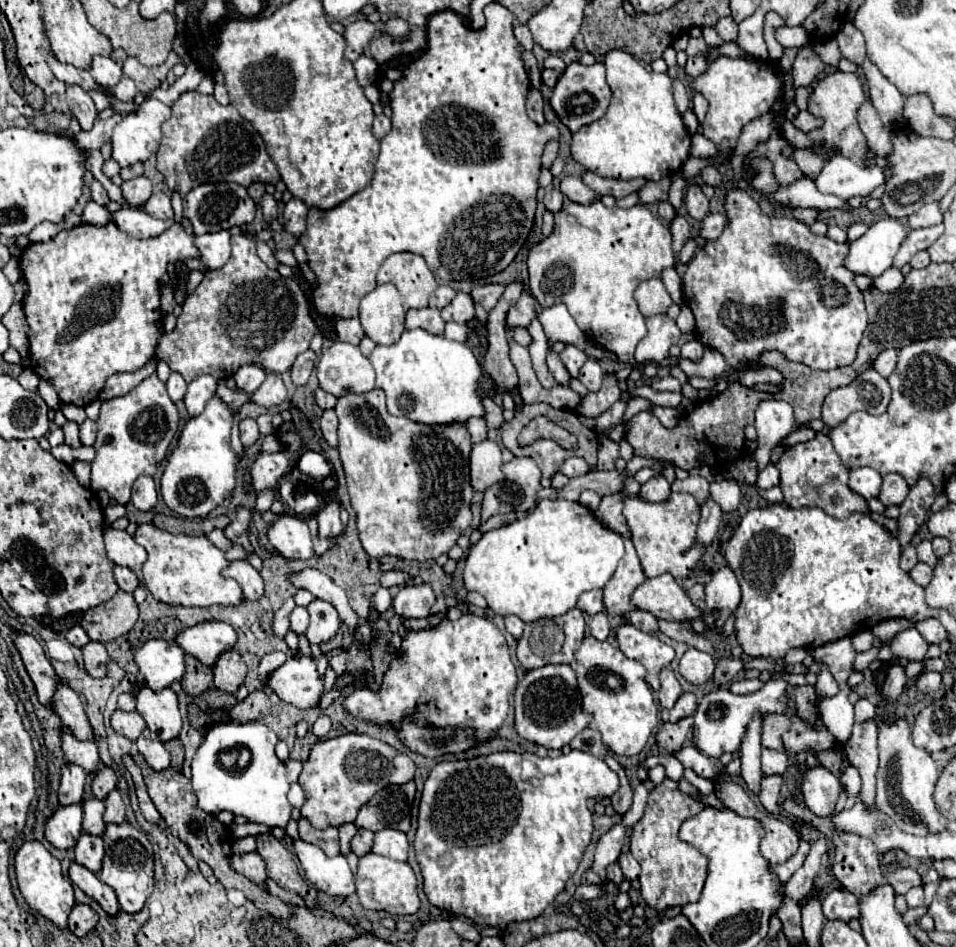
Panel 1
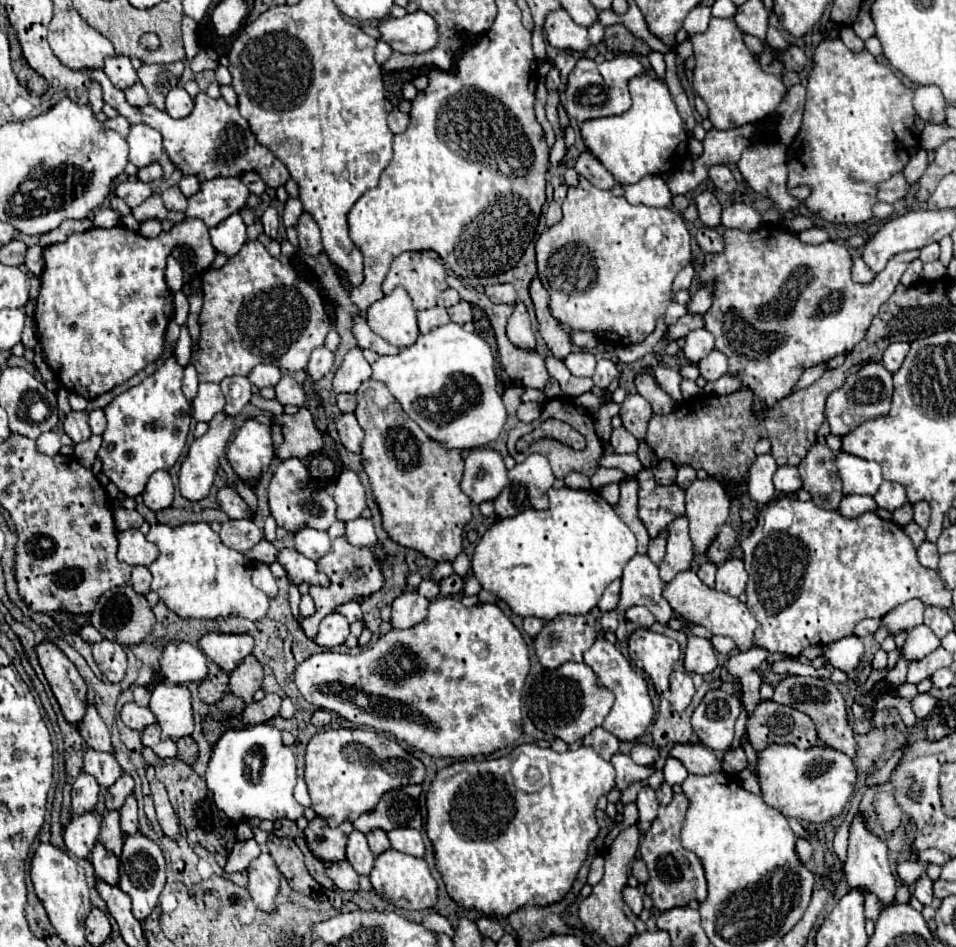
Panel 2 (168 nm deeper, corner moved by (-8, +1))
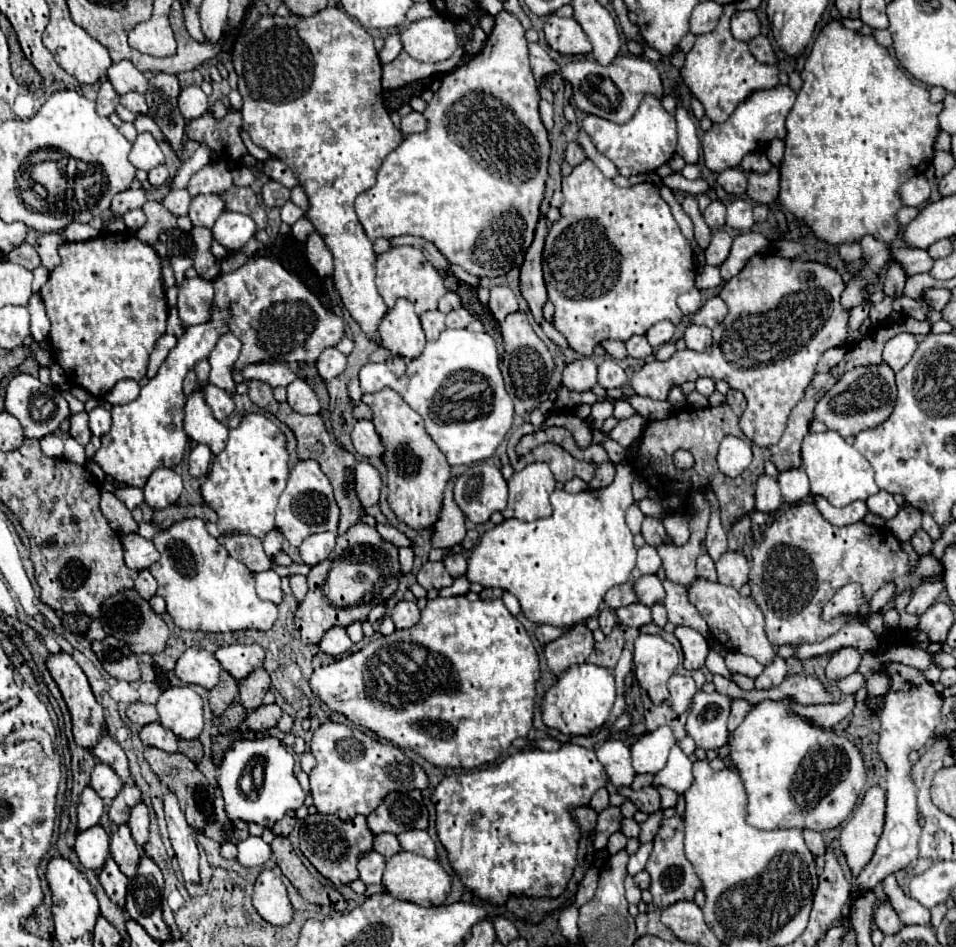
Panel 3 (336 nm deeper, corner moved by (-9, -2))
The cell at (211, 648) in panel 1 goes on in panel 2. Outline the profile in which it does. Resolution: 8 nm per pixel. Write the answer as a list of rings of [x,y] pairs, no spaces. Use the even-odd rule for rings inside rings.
[[[211,632],[199,640],[201,650],[225,672],[233,672],[245,656],[253,652],[253,638],[247,634]]]

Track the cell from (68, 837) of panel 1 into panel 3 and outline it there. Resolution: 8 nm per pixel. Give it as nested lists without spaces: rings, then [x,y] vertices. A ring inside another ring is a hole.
[[[94,825],[86,831],[78,831],[74,851],[76,851],[76,855],[84,867],[100,871],[104,861],[110,855],[108,833],[102,829],[102,825]]]

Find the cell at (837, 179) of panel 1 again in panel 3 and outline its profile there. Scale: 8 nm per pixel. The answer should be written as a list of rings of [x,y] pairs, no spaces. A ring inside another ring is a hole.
[[[916,175],[916,177],[912,177],[900,185],[898,195],[900,195],[900,201],[904,205],[922,207],[930,197],[930,185],[928,185],[924,175]]]

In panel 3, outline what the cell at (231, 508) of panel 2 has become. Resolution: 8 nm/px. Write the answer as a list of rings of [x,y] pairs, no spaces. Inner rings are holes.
[[[250,413],[236,429],[230,429],[226,449],[220,455],[216,455],[212,471],[208,473],[206,483],[202,485],[202,497],[204,503],[218,513],[220,533],[250,533],[258,539],[264,539],[264,535],[276,527],[274,511],[278,505],[278,497],[286,487],[286,479],[288,479],[288,453],[282,431],[278,431],[278,427],[268,417]]]

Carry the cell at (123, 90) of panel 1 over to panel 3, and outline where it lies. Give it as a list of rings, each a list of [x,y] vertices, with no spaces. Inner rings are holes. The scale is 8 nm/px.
[[[136,91],[122,95],[122,97],[120,97],[120,103],[122,103],[128,111],[132,111],[132,113],[146,113],[146,111],[148,111],[146,101],[144,101],[144,95],[142,95],[142,93],[136,93]]]

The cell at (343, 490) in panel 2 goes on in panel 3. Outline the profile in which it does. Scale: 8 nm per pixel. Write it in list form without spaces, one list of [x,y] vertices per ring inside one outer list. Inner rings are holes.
[[[362,461],[356,465],[354,475],[356,475],[356,497],[360,505],[364,509],[376,505],[380,497],[380,487],[382,487],[378,471],[368,461]]]

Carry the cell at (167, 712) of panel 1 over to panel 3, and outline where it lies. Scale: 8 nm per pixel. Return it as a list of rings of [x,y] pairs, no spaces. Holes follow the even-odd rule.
[[[188,685],[162,691],[156,711],[160,725],[170,729],[178,739],[196,739],[202,731],[202,697]]]

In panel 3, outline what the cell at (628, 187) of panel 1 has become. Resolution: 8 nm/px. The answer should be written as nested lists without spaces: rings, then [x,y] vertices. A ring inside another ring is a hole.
[[[570,143],[570,145],[566,147],[566,163],[572,165],[572,167],[576,167],[576,165],[580,165],[580,163],[584,163],[584,161],[586,161],[586,155],[584,155],[582,147],[580,147],[578,143]]]

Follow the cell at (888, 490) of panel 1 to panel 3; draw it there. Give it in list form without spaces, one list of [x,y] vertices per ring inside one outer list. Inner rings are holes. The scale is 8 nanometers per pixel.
[[[880,491],[880,493],[872,495],[872,497],[868,497],[866,505],[868,505],[870,513],[880,515],[882,519],[892,519],[898,513],[898,509],[900,509],[898,503],[894,501],[892,493],[888,493],[888,491]]]

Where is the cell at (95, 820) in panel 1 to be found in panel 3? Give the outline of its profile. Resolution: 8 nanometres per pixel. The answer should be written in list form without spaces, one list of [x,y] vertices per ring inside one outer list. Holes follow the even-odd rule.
[[[118,825],[112,835],[110,835],[110,855],[112,859],[118,863],[120,871],[126,877],[134,877],[136,875],[136,865],[140,859],[140,849],[134,843],[128,825]]]

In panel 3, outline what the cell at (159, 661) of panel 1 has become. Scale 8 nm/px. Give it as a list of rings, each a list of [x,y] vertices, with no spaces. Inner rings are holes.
[[[190,647],[186,649],[180,659],[176,661],[176,677],[184,683],[196,683],[202,685],[206,689],[212,689],[218,683],[218,675],[220,675],[222,667],[216,661],[216,657],[208,651]]]

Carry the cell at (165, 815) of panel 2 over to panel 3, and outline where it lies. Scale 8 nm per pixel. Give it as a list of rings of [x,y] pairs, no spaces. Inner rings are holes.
[[[164,793],[164,813],[168,823],[170,841],[180,863],[184,881],[198,883],[198,849],[194,837],[190,833],[190,825],[184,819],[184,813],[178,807],[178,799],[174,793]]]

